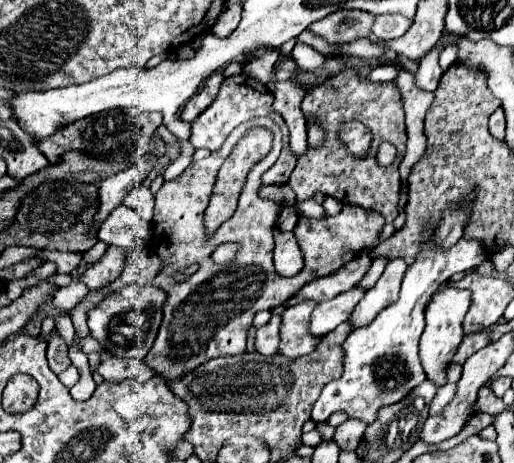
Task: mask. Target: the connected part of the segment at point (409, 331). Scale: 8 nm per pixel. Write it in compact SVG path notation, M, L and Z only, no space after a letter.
M460 239L460 243L448 251L420 251L404 275L400 299L382 309L370 325L352 331L344 341L344 373L340 379L330 381L322 389L318 401L314 403L312 419L326 421L330 413L344 411L348 417L372 423L378 407L404 399L412 387L420 385L426 379L418 355L418 339L424 331L424 309L432 293L444 281L458 271L468 271L480 265L482 261L486 259L480 255L480 247L468 239Z

